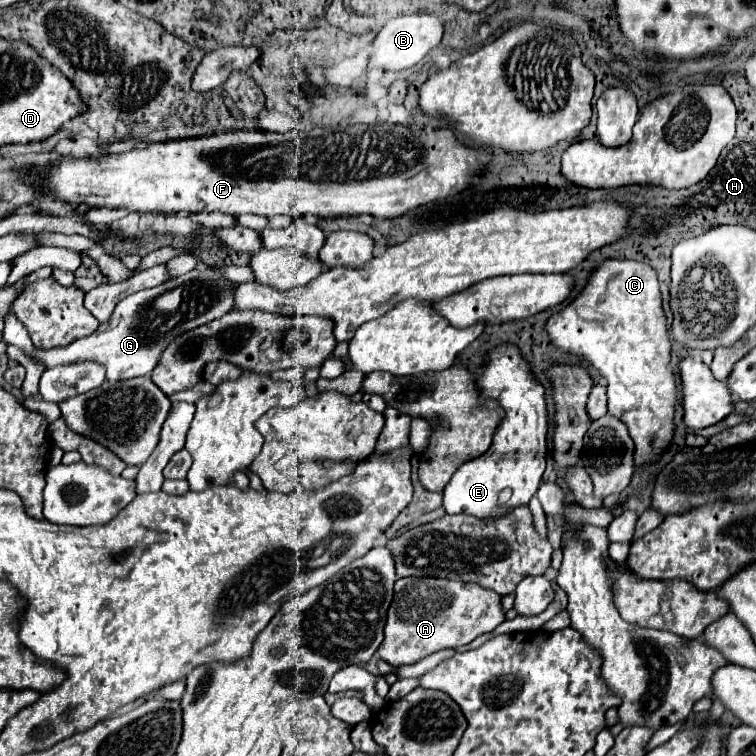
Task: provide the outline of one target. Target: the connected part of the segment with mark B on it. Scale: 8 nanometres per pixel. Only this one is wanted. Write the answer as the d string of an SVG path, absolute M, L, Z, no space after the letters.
M409 14L389 20L373 40L369 68L383 68L391 72L411 68L417 62L421 62L427 56L427 52L441 42L441 36L443 36L443 22L431 14Z

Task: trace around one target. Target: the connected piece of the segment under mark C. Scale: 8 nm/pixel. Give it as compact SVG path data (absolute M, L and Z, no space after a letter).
M603 260L603 264L589 276L581 294L545 322L545 330L551 344L567 354L581 358L583 362L593 366L601 374L601 378L605 378L607 412L629 428L629 434L635 442L635 464L643 466L655 462L657 456L673 440L673 412L677 400L675 374L669 366L671 338L665 326L665 312L661 308L661 292L655 270L649 264L637 260Z

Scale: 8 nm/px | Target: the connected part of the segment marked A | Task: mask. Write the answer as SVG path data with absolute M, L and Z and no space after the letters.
M399 578L393 590L395 596L387 612L385 640L377 650L379 658L391 666L415 664L437 650L465 646L505 620L501 596L477 584L441 578Z

